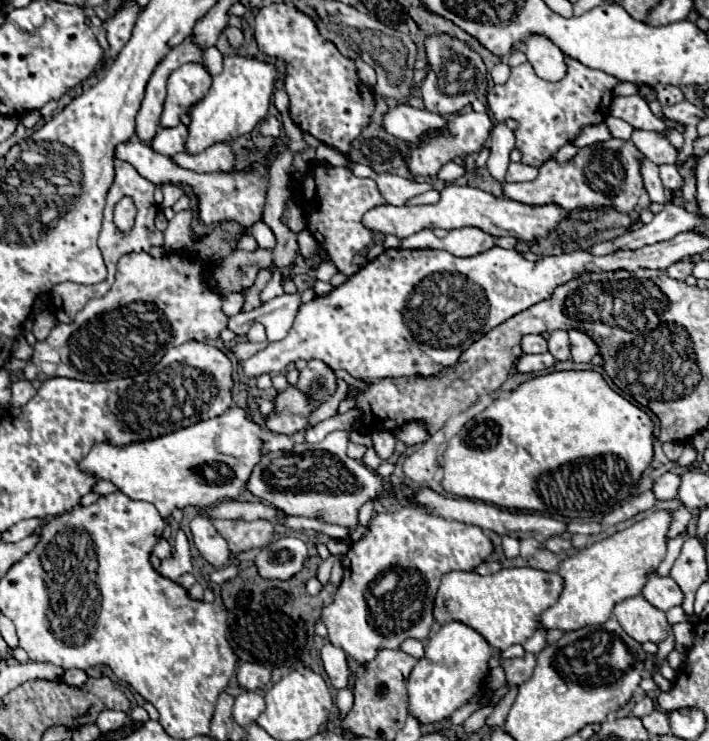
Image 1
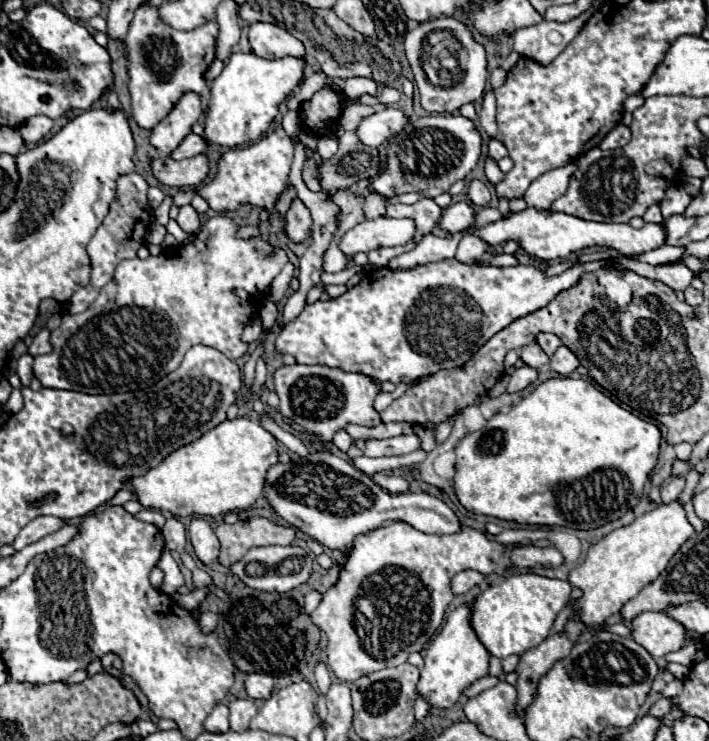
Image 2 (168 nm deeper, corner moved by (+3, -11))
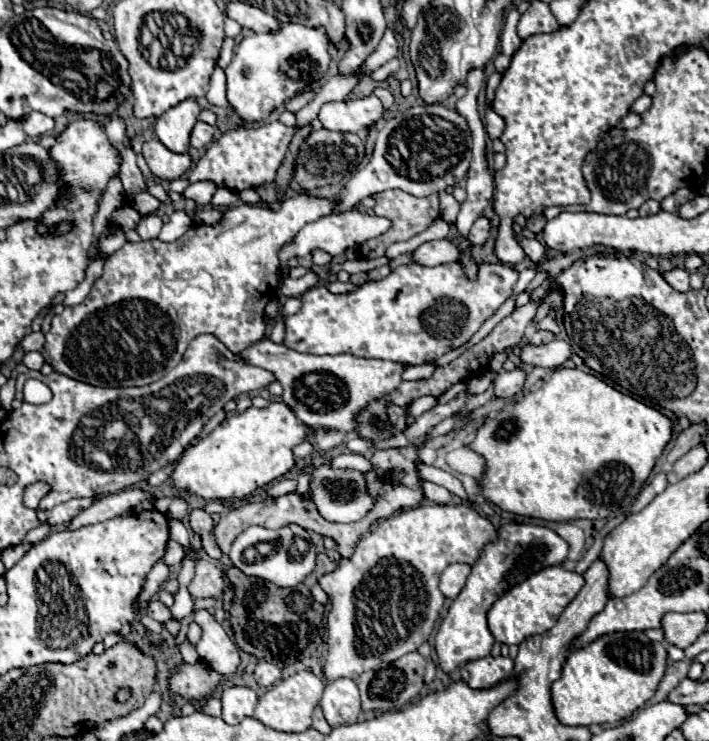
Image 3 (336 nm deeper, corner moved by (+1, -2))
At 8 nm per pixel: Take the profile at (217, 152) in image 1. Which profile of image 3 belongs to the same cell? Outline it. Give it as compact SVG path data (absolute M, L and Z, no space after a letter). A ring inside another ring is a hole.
M156 139L146 141L142 145L142 155L144 155L152 175L160 181L174 181L174 179L182 177L184 171L188 171L192 165L192 161L186 153L184 155L172 153Z

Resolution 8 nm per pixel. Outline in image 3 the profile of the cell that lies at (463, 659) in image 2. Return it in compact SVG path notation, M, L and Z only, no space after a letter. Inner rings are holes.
M528 523L502 525L498 529L498 541L484 545L476 563L472 565L464 589L452 601L446 617L442 619L442 625L436 634L438 665L450 673L458 665L470 659L480 659L490 655L490 649L496 639L488 629L486 615L492 603L502 593L510 591L512 587L520 585L524 579L528 579L528 575L534 575L544 567L560 565L566 559L566 555L568 555L568 543L556 531L544 525L528 525Z

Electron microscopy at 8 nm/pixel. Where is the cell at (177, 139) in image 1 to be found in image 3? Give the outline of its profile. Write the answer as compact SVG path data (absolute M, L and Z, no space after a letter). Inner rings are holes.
M198 121L196 127L194 127L194 131L192 131L190 145L196 147L196 149L202 149L202 147L206 147L212 141L212 137L214 137L214 127L208 125L208 123L204 123L204 121Z

